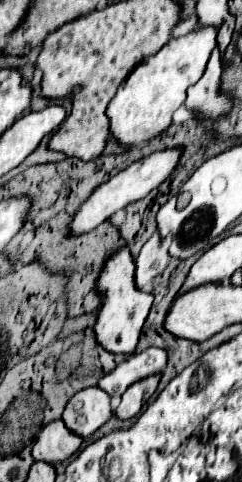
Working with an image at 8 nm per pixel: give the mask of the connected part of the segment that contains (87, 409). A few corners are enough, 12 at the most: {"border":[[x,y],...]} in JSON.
{"border":[[87,387],[69,399],[65,425],[93,435],[113,417],[111,397]]}

